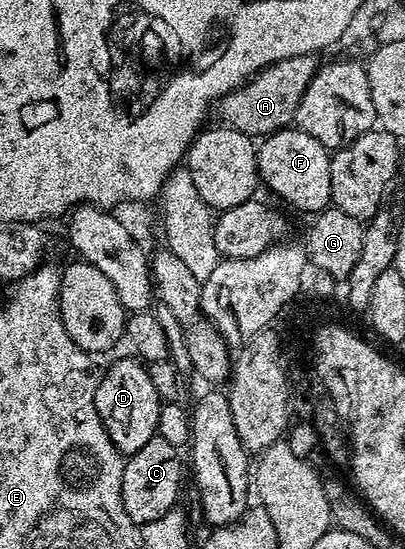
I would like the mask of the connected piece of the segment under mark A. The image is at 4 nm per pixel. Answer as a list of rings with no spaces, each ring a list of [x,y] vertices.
[[[315,53],[295,55],[279,63],[269,65],[264,71],[252,78],[244,87],[234,89],[228,97],[221,98],[219,110],[228,128],[246,133],[254,139],[264,139],[271,133],[290,128],[294,124],[299,103],[319,68],[319,57]]]

